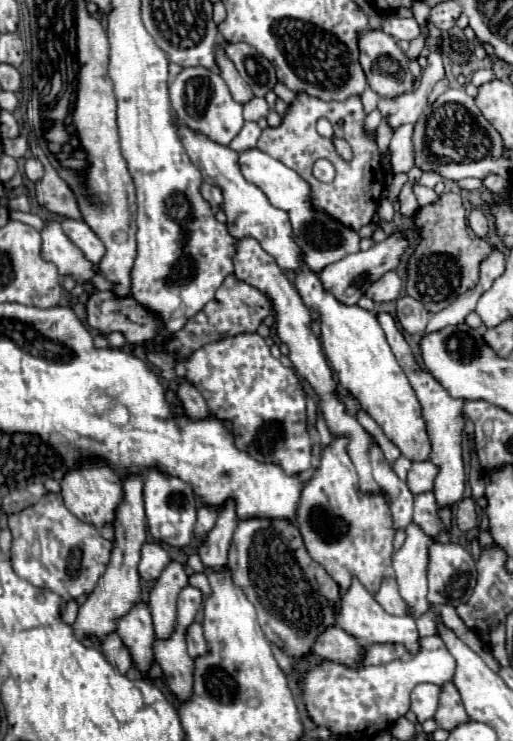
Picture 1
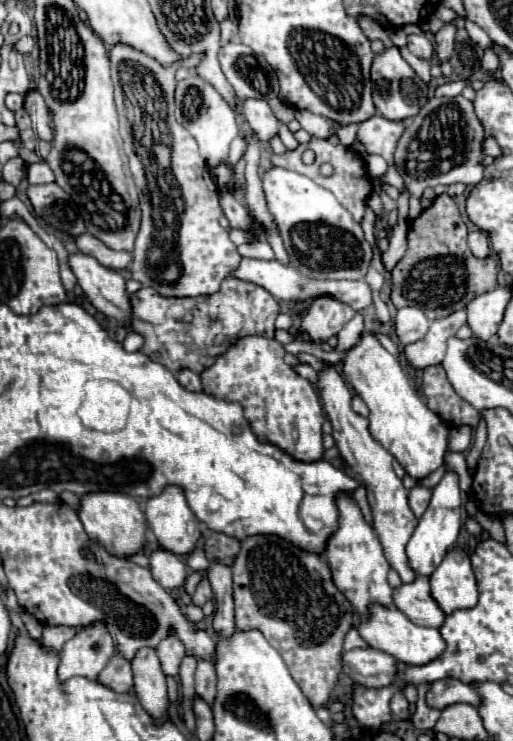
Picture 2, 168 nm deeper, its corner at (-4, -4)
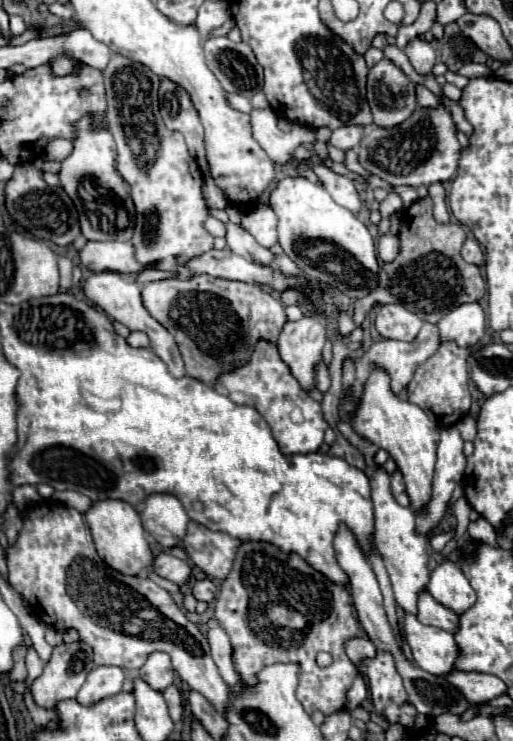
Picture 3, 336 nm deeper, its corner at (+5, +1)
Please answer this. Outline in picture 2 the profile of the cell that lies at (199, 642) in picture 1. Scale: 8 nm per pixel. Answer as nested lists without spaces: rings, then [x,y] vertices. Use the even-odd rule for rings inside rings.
[[[199,658],[197,670],[195,670],[195,690],[209,704],[215,698],[215,680],[217,676],[215,676],[213,662],[207,662],[207,658]]]

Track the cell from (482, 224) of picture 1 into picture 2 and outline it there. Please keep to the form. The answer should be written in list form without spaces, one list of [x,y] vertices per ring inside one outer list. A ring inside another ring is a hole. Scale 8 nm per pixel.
[[[473,230],[469,232],[469,248],[477,258],[487,258],[489,256],[489,236],[487,232],[481,230]]]

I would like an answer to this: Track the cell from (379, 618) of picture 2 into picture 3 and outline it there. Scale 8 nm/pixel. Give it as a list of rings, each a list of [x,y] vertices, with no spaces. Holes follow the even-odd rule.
[[[404,615],[404,627],[414,661],[420,669],[438,677],[446,677],[454,671],[460,651],[452,633],[432,625],[422,625],[414,615]]]

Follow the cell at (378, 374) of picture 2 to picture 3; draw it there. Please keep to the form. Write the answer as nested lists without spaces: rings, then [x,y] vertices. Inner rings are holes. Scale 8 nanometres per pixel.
[[[374,369],[366,381],[366,389],[358,407],[352,427],[358,435],[370,439],[374,445],[386,449],[396,461],[398,469],[404,475],[406,493],[410,497],[410,509],[420,513],[426,509],[432,497],[432,475],[436,463],[436,447],[440,439],[440,427],[418,407],[390,391],[390,377],[382,369]]]

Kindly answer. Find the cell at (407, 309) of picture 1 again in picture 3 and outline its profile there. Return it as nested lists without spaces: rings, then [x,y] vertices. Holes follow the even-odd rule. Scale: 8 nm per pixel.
[[[382,305],[376,313],[374,325],[384,339],[414,341],[424,321],[418,315],[404,309],[402,305]]]

